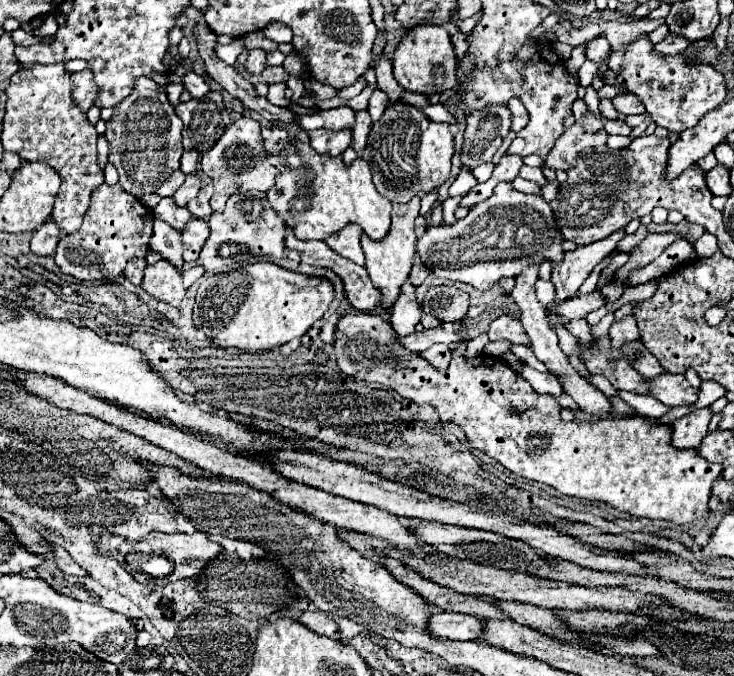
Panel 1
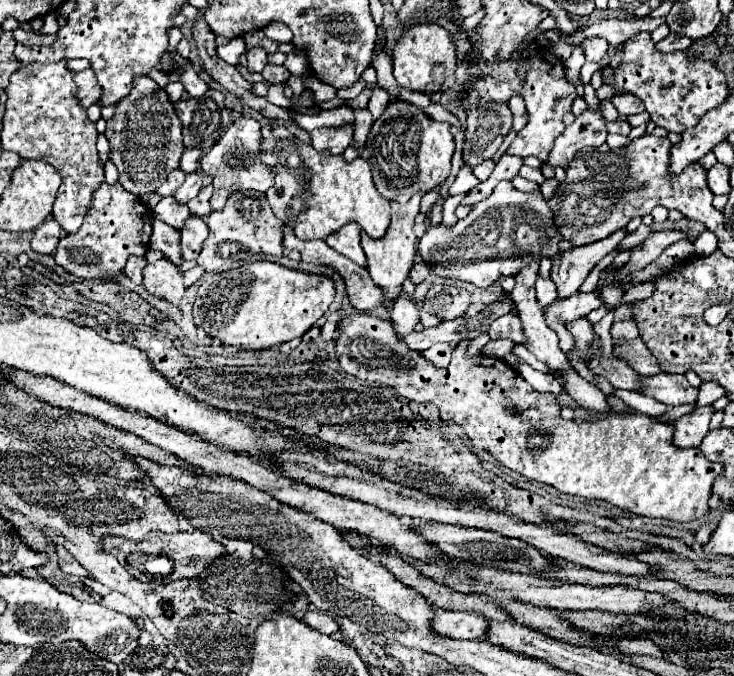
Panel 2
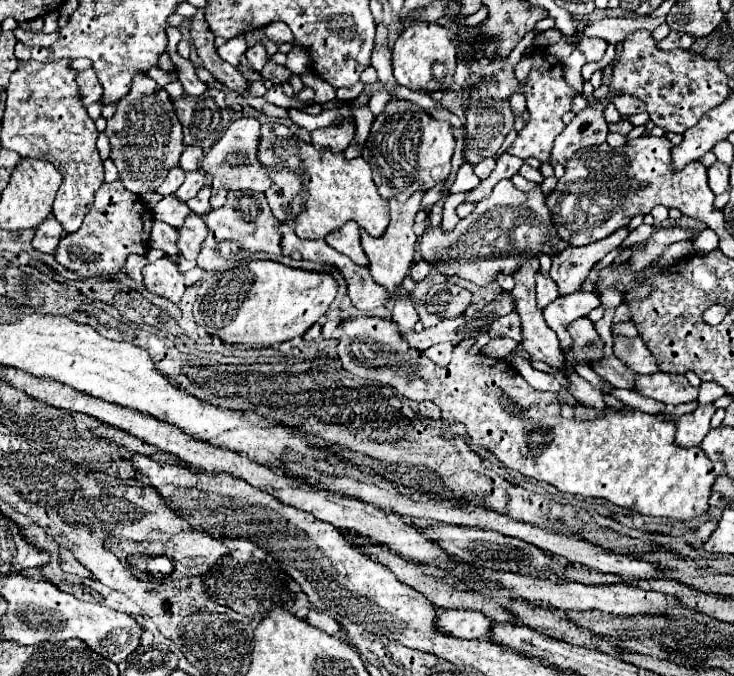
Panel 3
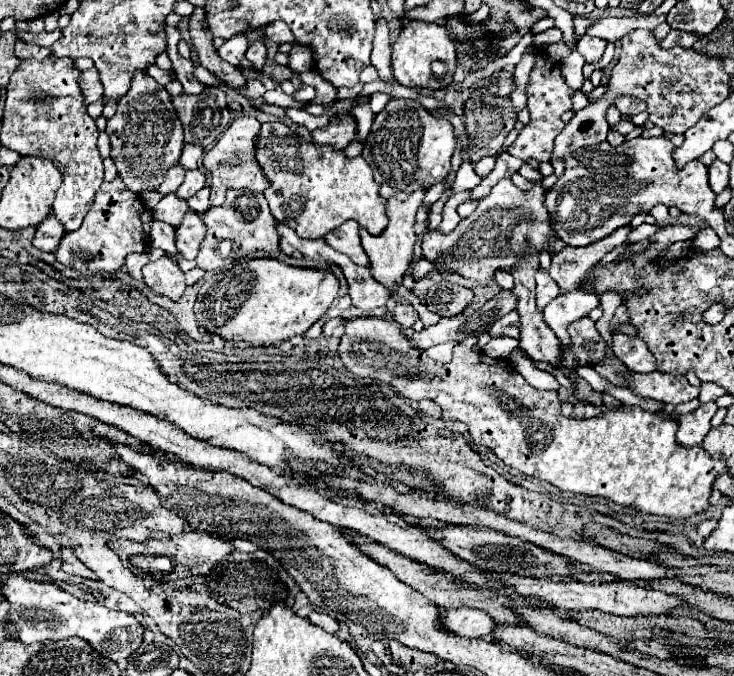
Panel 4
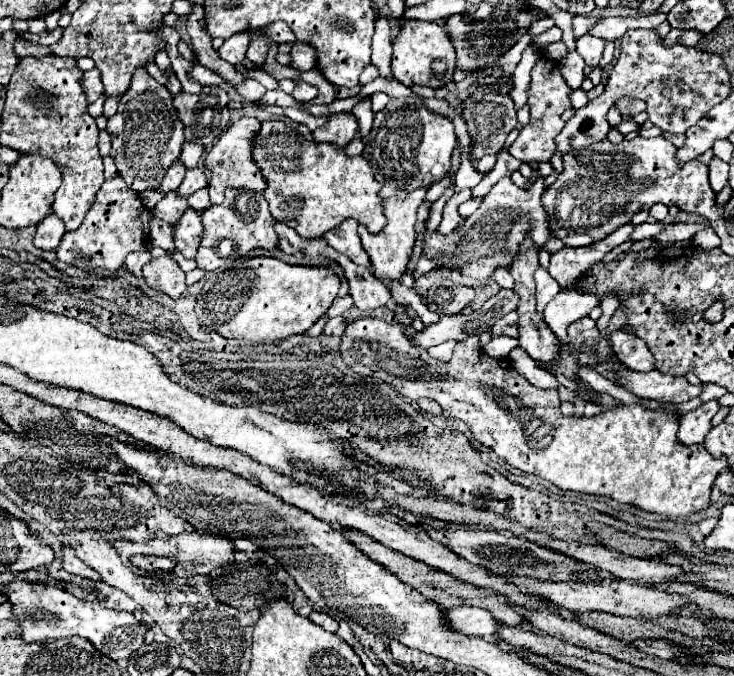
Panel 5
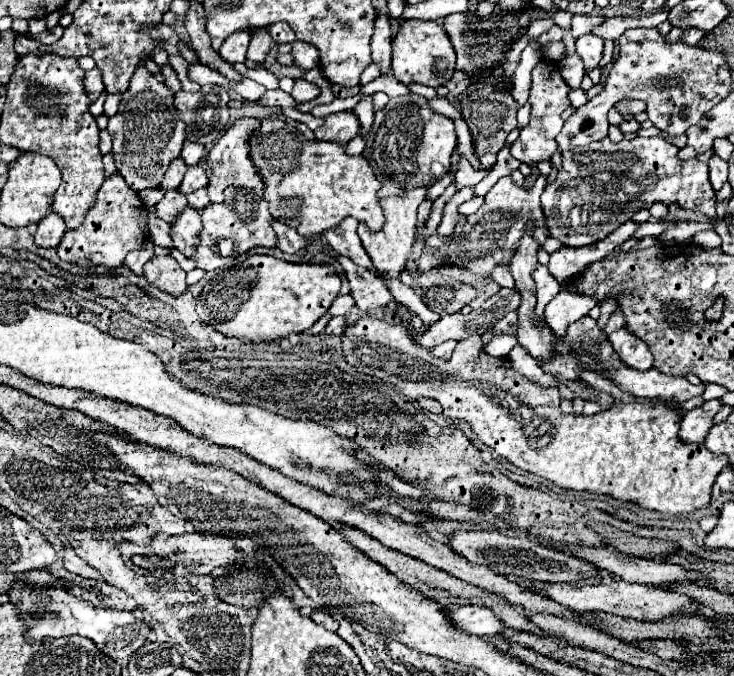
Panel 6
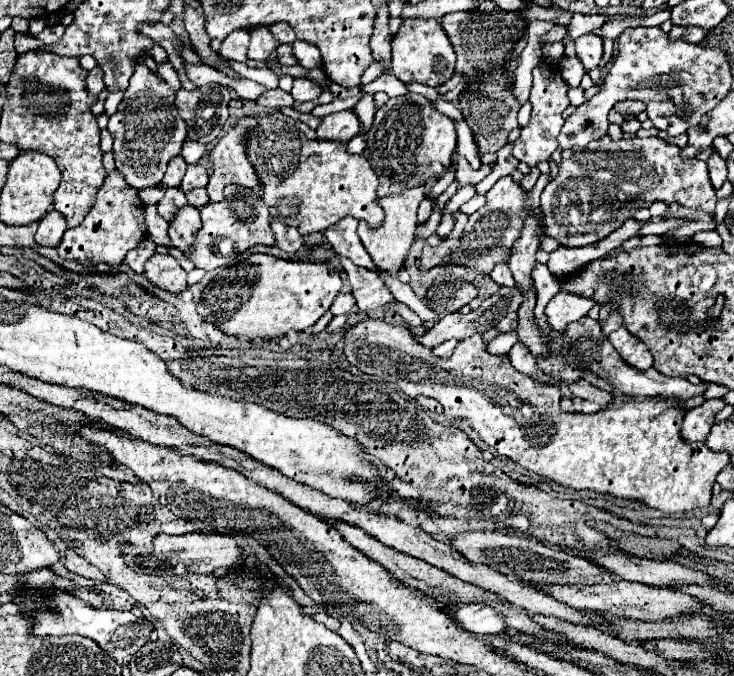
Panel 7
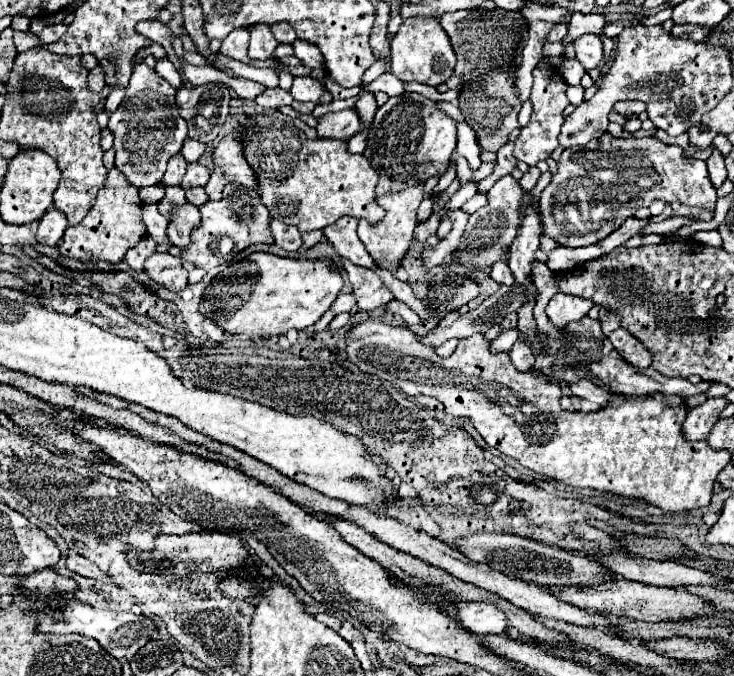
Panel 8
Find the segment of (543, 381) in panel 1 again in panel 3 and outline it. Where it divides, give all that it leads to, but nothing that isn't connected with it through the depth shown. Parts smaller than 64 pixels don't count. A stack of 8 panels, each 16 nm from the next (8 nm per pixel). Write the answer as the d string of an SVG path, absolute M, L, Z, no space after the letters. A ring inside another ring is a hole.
M512 352L514 356L514 368L536 388L536 390L552 390L552 392L558 392L560 390L560 384L558 380L548 374L548 372L538 372L526 358L522 358L520 354Z

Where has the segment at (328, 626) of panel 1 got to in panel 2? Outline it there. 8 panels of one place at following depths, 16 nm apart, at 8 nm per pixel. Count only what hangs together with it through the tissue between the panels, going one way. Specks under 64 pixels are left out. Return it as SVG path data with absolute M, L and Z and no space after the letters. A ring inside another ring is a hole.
M308 612L304 618L302 618L308 626L312 626L312 628L316 628L316 630L320 630L320 632L324 632L324 634L328 634L328 636L334 636L338 630L340 630L340 626L336 624L336 620L332 618L332 616L328 616L328 614L324 614L324 612Z

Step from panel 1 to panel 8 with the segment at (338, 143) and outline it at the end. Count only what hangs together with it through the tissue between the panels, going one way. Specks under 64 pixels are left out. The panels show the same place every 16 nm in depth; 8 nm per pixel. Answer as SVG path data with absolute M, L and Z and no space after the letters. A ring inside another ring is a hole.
M354 108L330 112L330 114L324 114L316 120L318 120L316 132L320 138L344 138L344 140L348 140L348 136L354 136L356 130L362 128L362 120Z

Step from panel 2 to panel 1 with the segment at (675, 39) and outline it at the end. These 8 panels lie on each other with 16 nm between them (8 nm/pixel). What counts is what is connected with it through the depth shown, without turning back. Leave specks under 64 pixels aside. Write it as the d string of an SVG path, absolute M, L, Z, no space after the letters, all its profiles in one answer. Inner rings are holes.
M668 34L662 42L656 44L656 52L660 54L676 54L682 52L690 46L690 40L684 40L684 36L676 36L676 34Z

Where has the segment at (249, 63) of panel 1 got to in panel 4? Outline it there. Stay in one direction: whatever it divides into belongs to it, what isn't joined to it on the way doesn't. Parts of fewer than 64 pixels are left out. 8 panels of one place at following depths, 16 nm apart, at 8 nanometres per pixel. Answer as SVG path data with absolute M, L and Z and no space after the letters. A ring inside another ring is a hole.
M258 38L258 40L254 40L254 42L250 44L248 52L246 52L246 58L252 62L252 66L254 66L256 70L262 70L264 62L266 62L266 52L268 52L266 40L268 40L268 38Z

